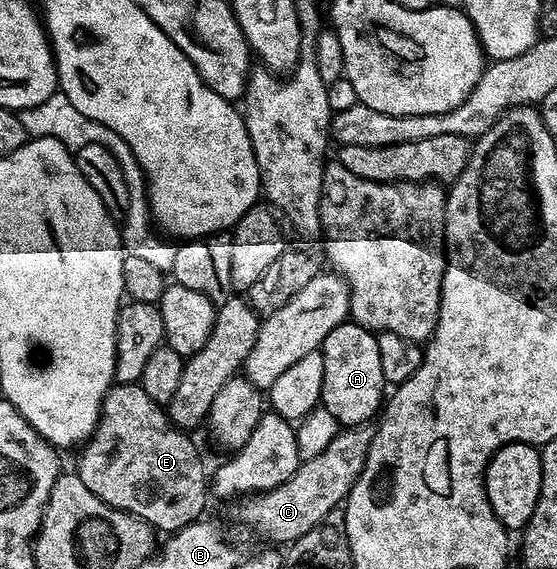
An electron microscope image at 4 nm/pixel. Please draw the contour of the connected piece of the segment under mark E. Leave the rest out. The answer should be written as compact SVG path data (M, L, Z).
M139 383L115 384L105 394L99 421L95 427L95 433L82 445L81 451L83 451L83 457L79 460L77 475L81 478L81 482L85 482L85 486L89 486L89 490L93 490L93 494L97 494L97 498L101 498L101 502L105 502L122 512L128 512L131 516L140 516L146 524L151 525L152 528L158 530L160 533L170 534L177 532L179 529L189 526L193 521L200 519L204 515L203 507L207 504L207 496L209 497L209 472L203 469L203 460L199 457L198 446L187 436L190 435L184 429L177 428L171 423L171 419L167 416L164 405L153 402L153 398L149 398L149 394L145 394L145 390Z

